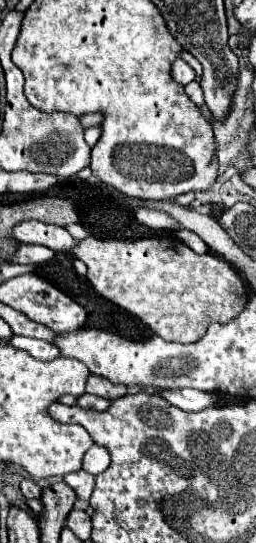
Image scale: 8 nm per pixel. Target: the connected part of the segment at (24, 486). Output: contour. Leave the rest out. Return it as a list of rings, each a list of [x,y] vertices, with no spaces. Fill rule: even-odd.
[[[23,479],[21,485],[19,485],[21,493],[27,497],[27,499],[39,499],[41,497],[41,487],[37,487],[31,479]]]

